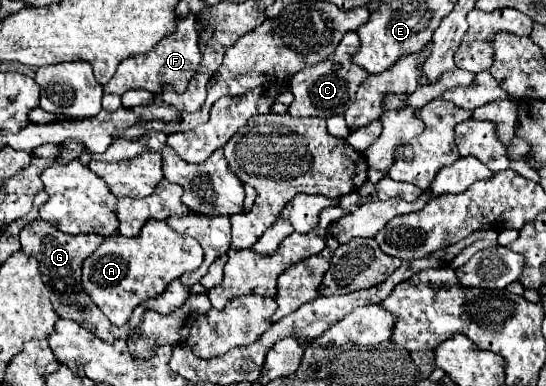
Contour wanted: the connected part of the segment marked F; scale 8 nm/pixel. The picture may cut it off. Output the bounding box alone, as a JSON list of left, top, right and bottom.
[103,17,203,95]

